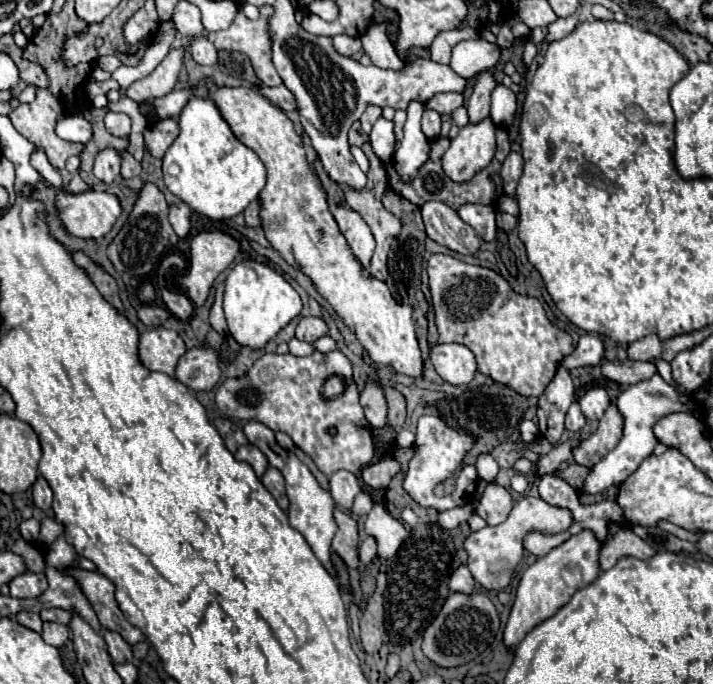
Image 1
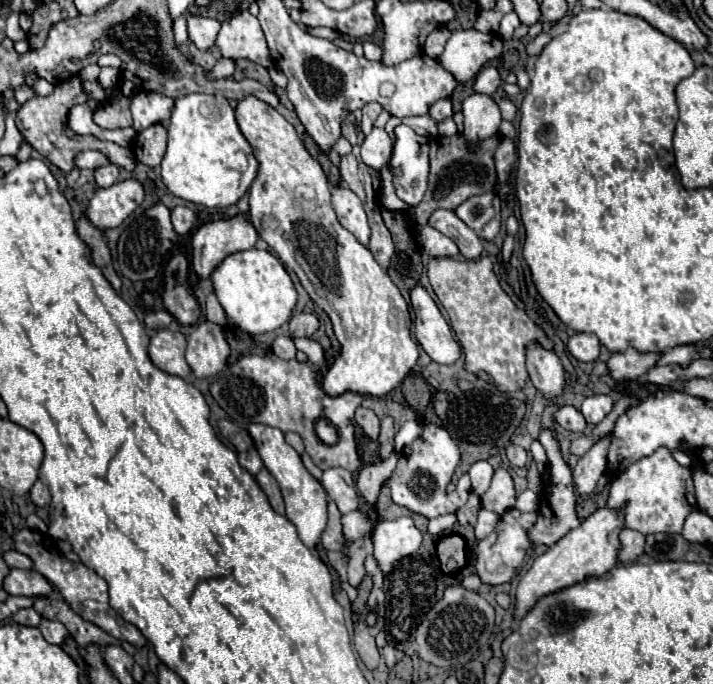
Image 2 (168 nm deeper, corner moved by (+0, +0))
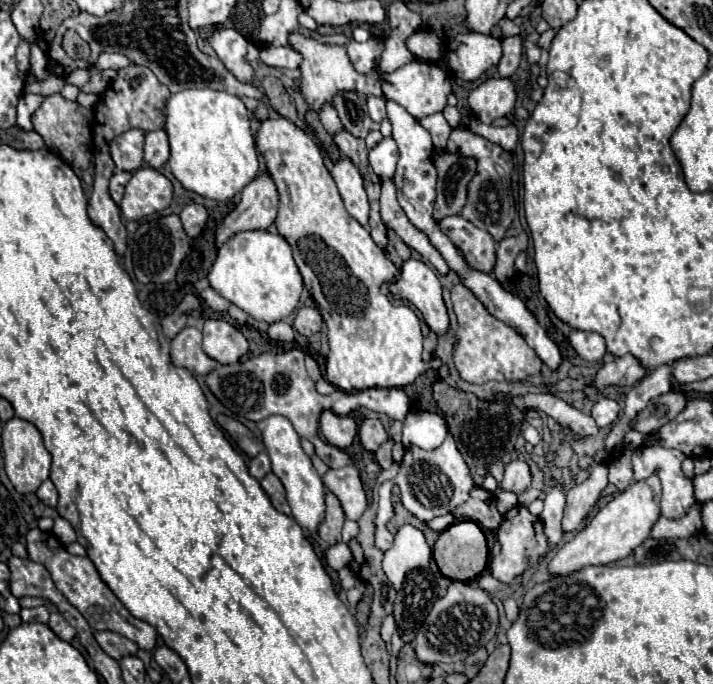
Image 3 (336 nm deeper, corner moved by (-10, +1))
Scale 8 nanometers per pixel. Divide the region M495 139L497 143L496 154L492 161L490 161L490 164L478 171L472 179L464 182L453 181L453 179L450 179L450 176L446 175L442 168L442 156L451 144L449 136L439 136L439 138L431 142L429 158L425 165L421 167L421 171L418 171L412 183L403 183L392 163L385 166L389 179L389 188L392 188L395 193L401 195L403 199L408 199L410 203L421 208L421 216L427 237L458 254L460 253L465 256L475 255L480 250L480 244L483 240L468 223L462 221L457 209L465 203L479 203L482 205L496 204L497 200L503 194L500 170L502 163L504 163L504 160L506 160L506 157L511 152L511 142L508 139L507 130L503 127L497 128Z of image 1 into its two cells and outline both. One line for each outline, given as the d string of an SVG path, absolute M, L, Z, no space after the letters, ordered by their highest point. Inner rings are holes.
M503 127L497 128L495 139L497 149L492 161L490 161L490 164L487 165L487 167L483 167L482 170L478 171L478 173L476 173L476 175L474 175L474 177L472 177L470 180L457 182L453 181L453 179L450 179L450 176L446 175L444 169L442 168L442 156L450 147L451 139L449 139L449 136L439 136L439 138L436 138L431 142L429 158L425 165L421 167L421 171L418 171L418 174L416 174L416 177L414 177L412 183L403 183L392 163L389 163L385 166L389 179L389 188L392 188L395 193L401 195L403 199L408 199L410 203L417 205L418 208L422 208L425 203L430 201L446 203L446 206L455 210L459 209L459 207L462 207L462 205L465 203L479 203L482 205L496 204L497 200L503 194L500 170L502 163L504 163L504 160L506 160L506 157L508 157L511 152L511 142L508 139L507 130Z
M430 201L421 208L427 237L443 247L462 255L475 255L480 250L481 237L468 223L462 221L457 210L446 203Z

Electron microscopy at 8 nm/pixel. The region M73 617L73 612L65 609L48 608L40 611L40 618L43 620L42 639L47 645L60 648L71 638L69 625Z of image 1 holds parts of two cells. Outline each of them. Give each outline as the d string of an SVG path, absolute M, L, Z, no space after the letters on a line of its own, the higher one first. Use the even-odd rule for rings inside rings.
M48 608L40 611L40 618L43 622L56 622L69 626L73 617L73 612L65 611L65 609Z
M43 622L41 636L47 645L60 648L64 642L67 642L71 638L71 631L69 626L62 625L62 623Z

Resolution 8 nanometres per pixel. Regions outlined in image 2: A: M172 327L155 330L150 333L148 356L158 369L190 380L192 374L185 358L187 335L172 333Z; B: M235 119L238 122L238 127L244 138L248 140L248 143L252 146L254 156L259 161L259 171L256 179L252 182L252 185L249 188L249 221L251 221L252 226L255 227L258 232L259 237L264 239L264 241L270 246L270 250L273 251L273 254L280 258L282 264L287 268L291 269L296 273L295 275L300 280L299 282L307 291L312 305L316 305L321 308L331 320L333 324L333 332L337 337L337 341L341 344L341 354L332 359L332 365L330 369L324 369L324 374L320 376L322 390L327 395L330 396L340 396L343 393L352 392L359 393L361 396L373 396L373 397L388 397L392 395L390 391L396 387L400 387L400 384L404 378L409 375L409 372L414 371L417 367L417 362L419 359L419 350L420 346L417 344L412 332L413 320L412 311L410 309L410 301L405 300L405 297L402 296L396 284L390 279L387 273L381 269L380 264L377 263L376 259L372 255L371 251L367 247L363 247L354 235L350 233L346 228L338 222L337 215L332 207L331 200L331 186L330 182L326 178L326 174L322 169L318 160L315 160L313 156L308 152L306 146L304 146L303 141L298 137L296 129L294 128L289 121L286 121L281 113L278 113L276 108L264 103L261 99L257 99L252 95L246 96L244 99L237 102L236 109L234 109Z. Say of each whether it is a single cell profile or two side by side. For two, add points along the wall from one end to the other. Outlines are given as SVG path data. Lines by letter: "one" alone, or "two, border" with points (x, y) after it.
A: one
B: one

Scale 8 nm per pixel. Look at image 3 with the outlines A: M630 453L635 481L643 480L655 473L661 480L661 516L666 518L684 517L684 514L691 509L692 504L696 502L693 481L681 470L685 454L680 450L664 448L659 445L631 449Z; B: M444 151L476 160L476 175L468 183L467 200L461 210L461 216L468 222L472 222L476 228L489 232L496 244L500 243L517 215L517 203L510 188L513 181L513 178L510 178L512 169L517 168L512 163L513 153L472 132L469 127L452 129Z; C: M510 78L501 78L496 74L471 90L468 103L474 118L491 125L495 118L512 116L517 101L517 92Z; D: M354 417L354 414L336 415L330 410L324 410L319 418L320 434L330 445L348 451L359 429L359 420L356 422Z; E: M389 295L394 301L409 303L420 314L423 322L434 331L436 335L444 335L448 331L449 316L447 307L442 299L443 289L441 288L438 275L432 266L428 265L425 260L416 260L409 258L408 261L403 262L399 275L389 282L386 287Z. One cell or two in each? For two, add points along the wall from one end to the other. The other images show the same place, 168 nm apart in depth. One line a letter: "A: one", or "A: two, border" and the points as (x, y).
A: one
B: one
C: one
D: one
E: one

